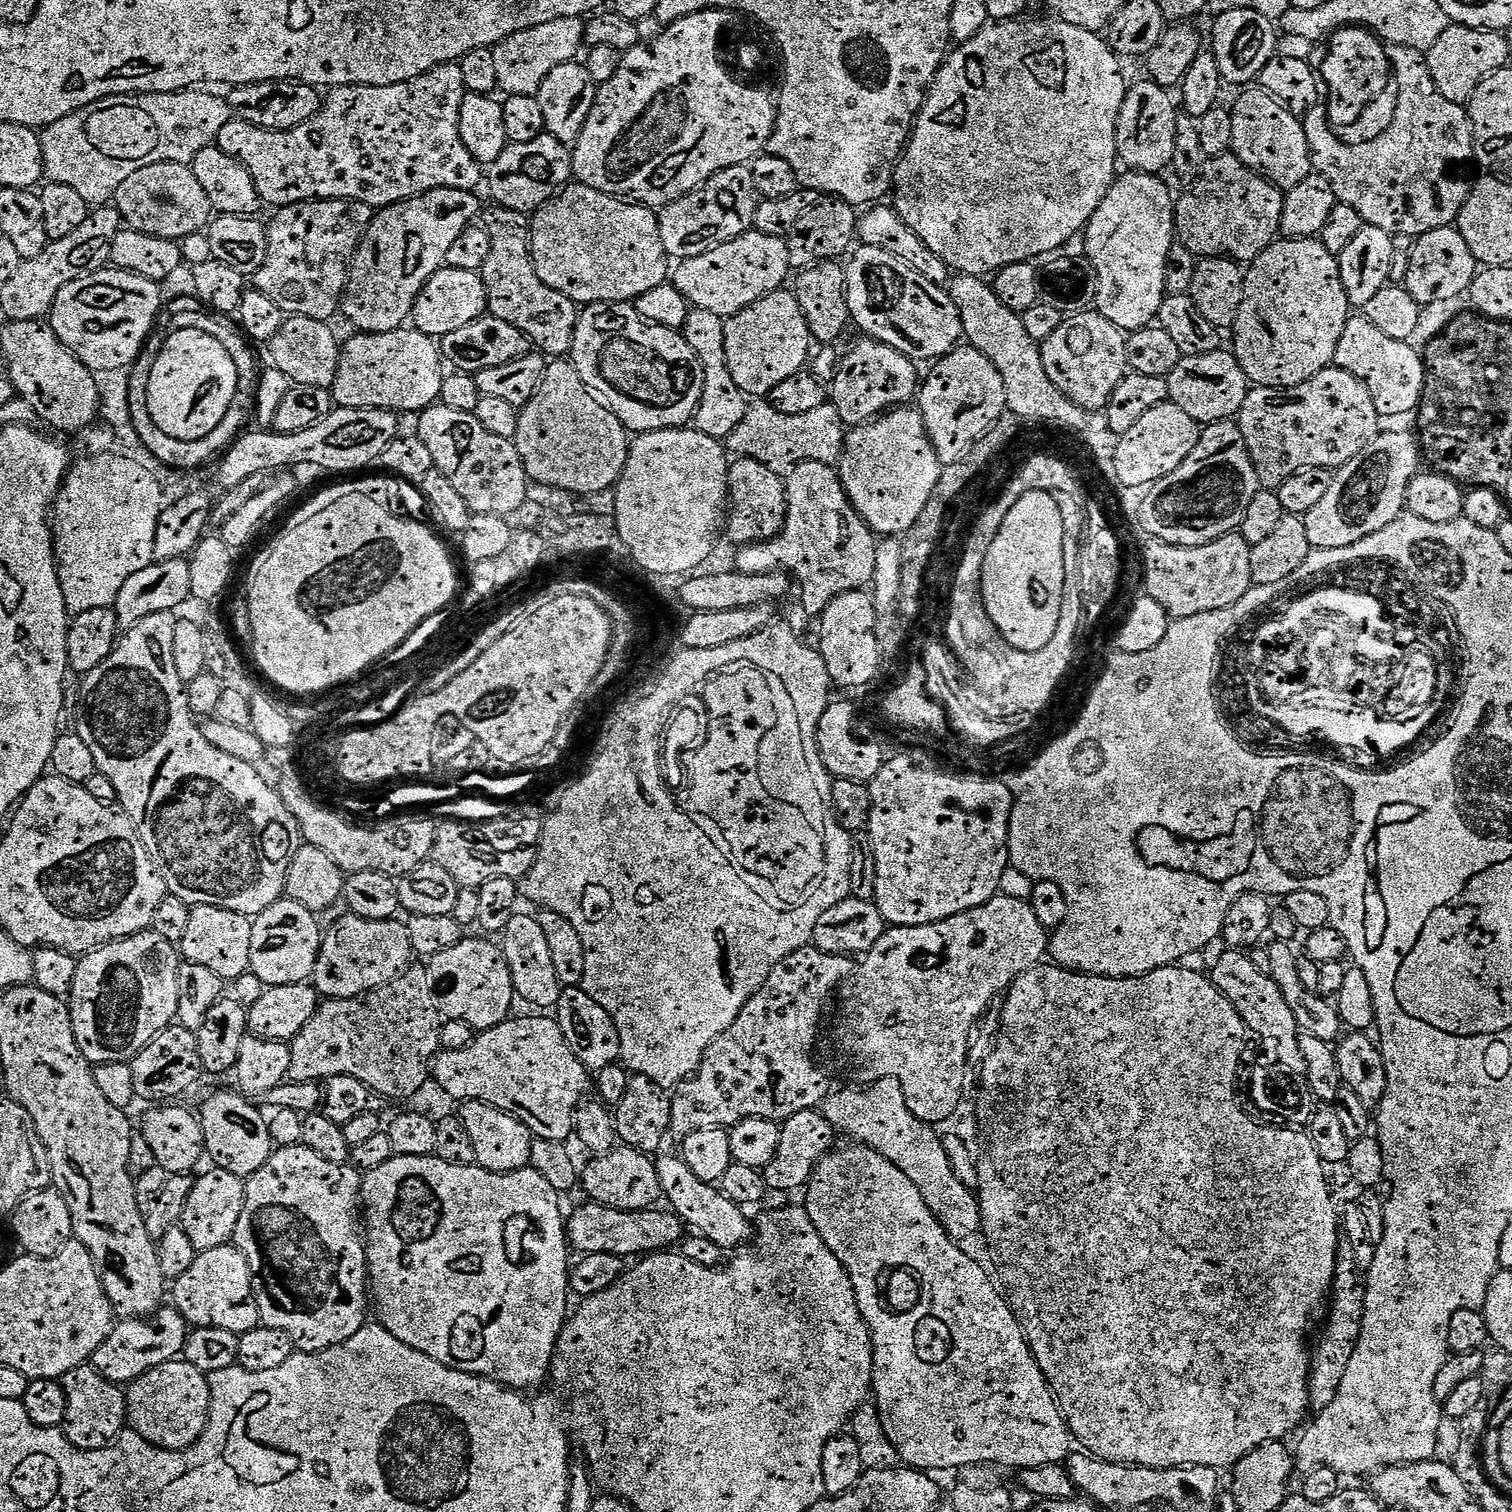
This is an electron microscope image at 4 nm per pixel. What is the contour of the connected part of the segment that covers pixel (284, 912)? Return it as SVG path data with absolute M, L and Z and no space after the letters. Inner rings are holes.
M291 898L274 902L251 921L250 938L251 975L261 980L261 985L298 984L312 975L316 961L320 958L322 927L317 913Z

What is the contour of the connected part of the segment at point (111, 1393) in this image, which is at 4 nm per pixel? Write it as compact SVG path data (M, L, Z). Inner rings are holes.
M81 1366L63 1377L66 1414L62 1431L75 1448L99 1449L105 1442L115 1441L121 1435L119 1432L126 1428L128 1401L125 1389L111 1384L104 1376L107 1375L95 1366Z

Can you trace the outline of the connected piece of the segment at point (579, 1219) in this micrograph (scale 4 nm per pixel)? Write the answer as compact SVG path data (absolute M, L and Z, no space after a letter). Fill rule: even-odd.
M593 1202L585 1203L566 1220L566 1235L571 1247L575 1251L577 1248L580 1254L609 1252L621 1258L636 1258L641 1254L668 1250L679 1245L686 1232L680 1217L671 1210L659 1212L659 1207L651 1206L640 1211L628 1211Z

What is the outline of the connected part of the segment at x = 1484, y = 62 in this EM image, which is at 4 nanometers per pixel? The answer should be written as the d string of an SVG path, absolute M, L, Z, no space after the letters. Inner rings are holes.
M1471 26L1455 27L1445 27L1432 41L1426 52L1426 63L1438 90L1446 98L1460 102L1477 87L1481 78L1495 73L1501 67L1500 59L1504 52L1498 45L1492 44L1491 31Z

